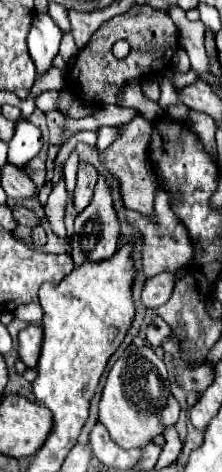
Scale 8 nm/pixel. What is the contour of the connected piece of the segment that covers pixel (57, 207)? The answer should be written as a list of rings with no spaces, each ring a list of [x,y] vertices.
[[[60,179],[60,183],[54,187],[54,191],[48,197],[46,203],[46,217],[52,225],[52,231],[62,239],[69,239],[64,229],[64,205],[66,205],[66,187],[64,187],[64,179]]]

